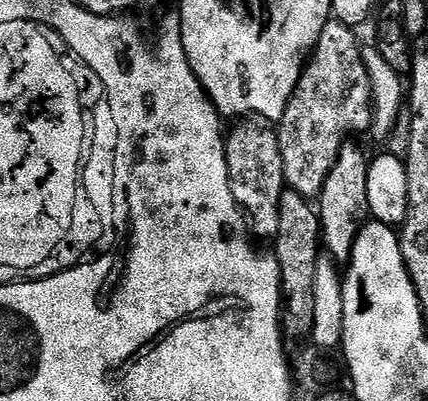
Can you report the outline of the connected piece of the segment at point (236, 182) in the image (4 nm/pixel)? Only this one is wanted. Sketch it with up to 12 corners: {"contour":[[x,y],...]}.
{"contour":[[264,123],[225,136],[231,194],[252,235],[272,241],[287,191]]}

